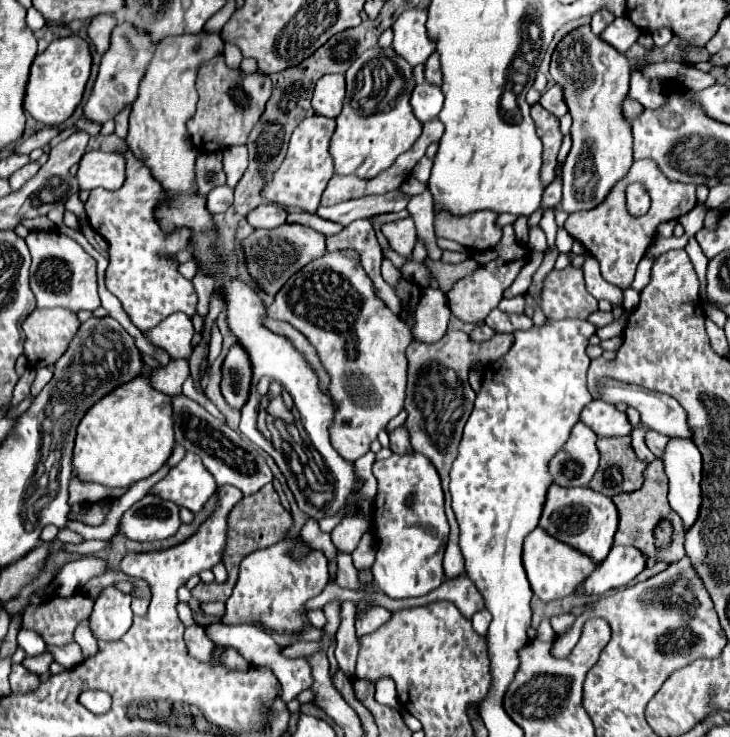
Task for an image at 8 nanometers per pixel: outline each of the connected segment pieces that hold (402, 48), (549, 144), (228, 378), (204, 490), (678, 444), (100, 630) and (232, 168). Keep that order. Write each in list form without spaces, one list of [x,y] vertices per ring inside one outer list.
[[[407,9],[393,25],[393,49],[411,65],[425,63],[427,57],[435,51],[435,41],[429,37],[425,23],[427,9]]]
[[[539,103],[531,107],[531,117],[537,125],[537,135],[543,141],[543,167],[541,167],[541,181],[548,186],[555,179],[555,165],[557,165],[557,153],[561,147],[561,131],[559,131],[559,119],[549,115]]]
[[[233,345],[225,363],[223,363],[223,381],[221,381],[221,393],[227,399],[227,403],[235,409],[241,409],[251,385],[251,371],[249,371],[249,357],[241,347]]]
[[[187,453],[179,465],[175,465],[159,483],[149,489],[149,495],[169,499],[193,513],[199,513],[215,491],[217,483],[201,463],[201,457]]]
[[[671,439],[665,449],[663,463],[669,477],[669,505],[679,513],[685,529],[689,531],[701,509],[701,453],[693,441]]]
[[[115,585],[105,587],[95,601],[89,621],[97,639],[121,639],[133,623],[131,595],[119,591]]]
[[[229,147],[223,151],[223,169],[227,173],[227,185],[235,187],[247,169],[247,147]]]

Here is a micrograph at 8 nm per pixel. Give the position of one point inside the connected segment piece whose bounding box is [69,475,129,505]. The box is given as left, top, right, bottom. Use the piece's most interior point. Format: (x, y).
(79, 492)

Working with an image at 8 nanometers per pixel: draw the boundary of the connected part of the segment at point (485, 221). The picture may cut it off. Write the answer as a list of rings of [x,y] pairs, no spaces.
[[[479,211],[453,219],[451,215],[435,217],[435,235],[453,239],[471,251],[493,249],[501,239],[495,211]]]

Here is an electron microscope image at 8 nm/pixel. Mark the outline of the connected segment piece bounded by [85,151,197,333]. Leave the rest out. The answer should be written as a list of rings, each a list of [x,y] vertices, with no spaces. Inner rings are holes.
[[[129,151],[127,159],[127,179],[119,191],[93,189],[87,203],[87,219],[91,227],[109,243],[109,267],[105,275],[107,289],[121,301],[123,311],[129,315],[131,323],[141,329],[141,333],[151,331],[171,313],[185,313],[189,319],[197,313],[197,293],[189,279],[183,279],[177,271],[177,263],[161,257],[161,253],[177,253],[189,247],[191,233],[187,229],[177,229],[171,235],[161,233],[157,221],[153,219],[153,209],[161,201],[161,189],[155,179],[151,179],[147,167],[137,163]]]

